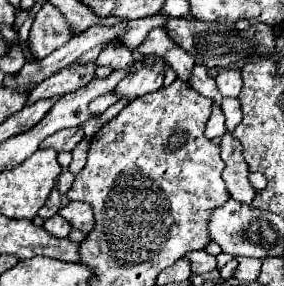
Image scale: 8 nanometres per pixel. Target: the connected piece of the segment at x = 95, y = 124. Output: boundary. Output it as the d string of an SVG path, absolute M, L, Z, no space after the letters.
M121 99L121 101L117 101L115 105L111 105L105 113L101 113L99 117L91 117L87 123L83 123L83 133L85 133L85 137L91 139L91 137L93 137L93 135L95 135L107 121L111 121L111 119L113 119L113 117L127 105L127 103L129 103L127 99Z

